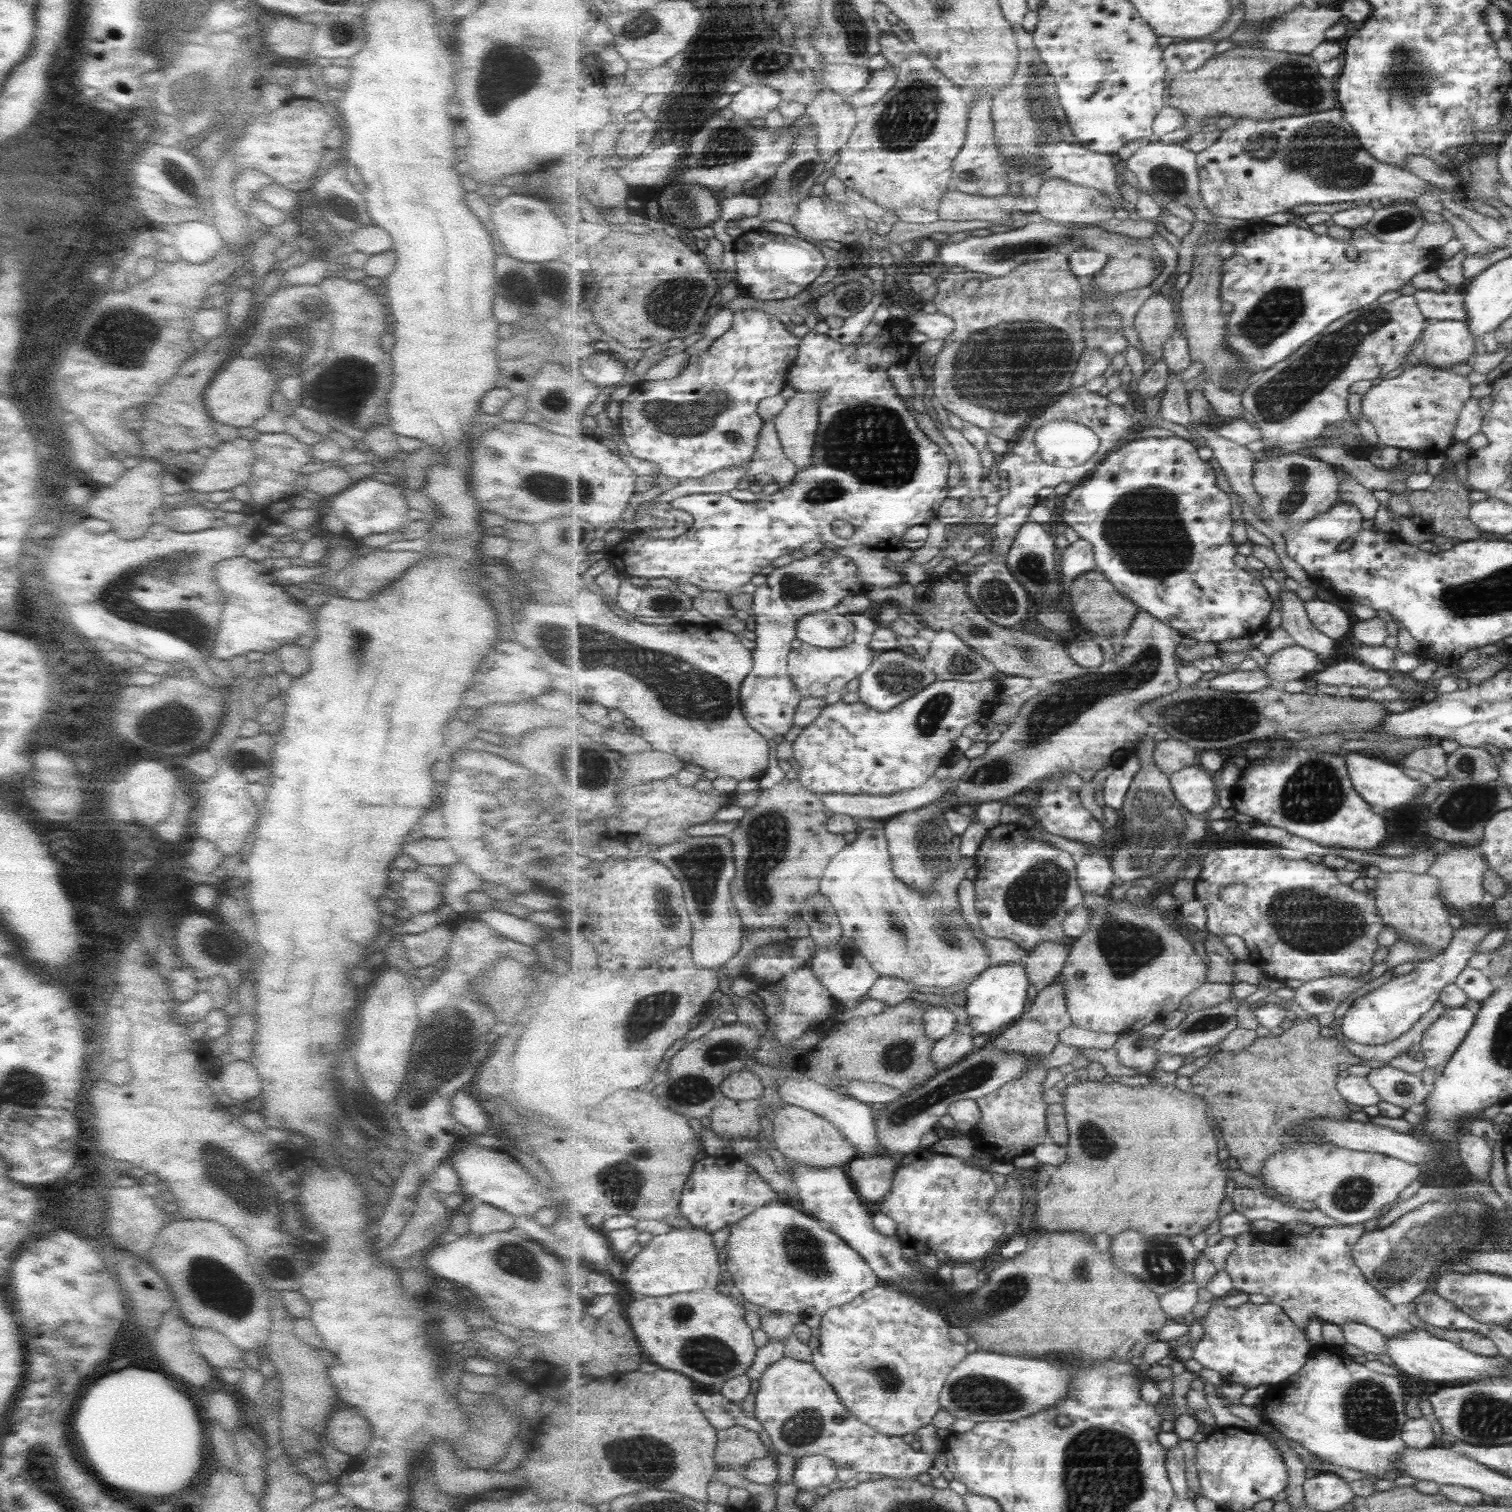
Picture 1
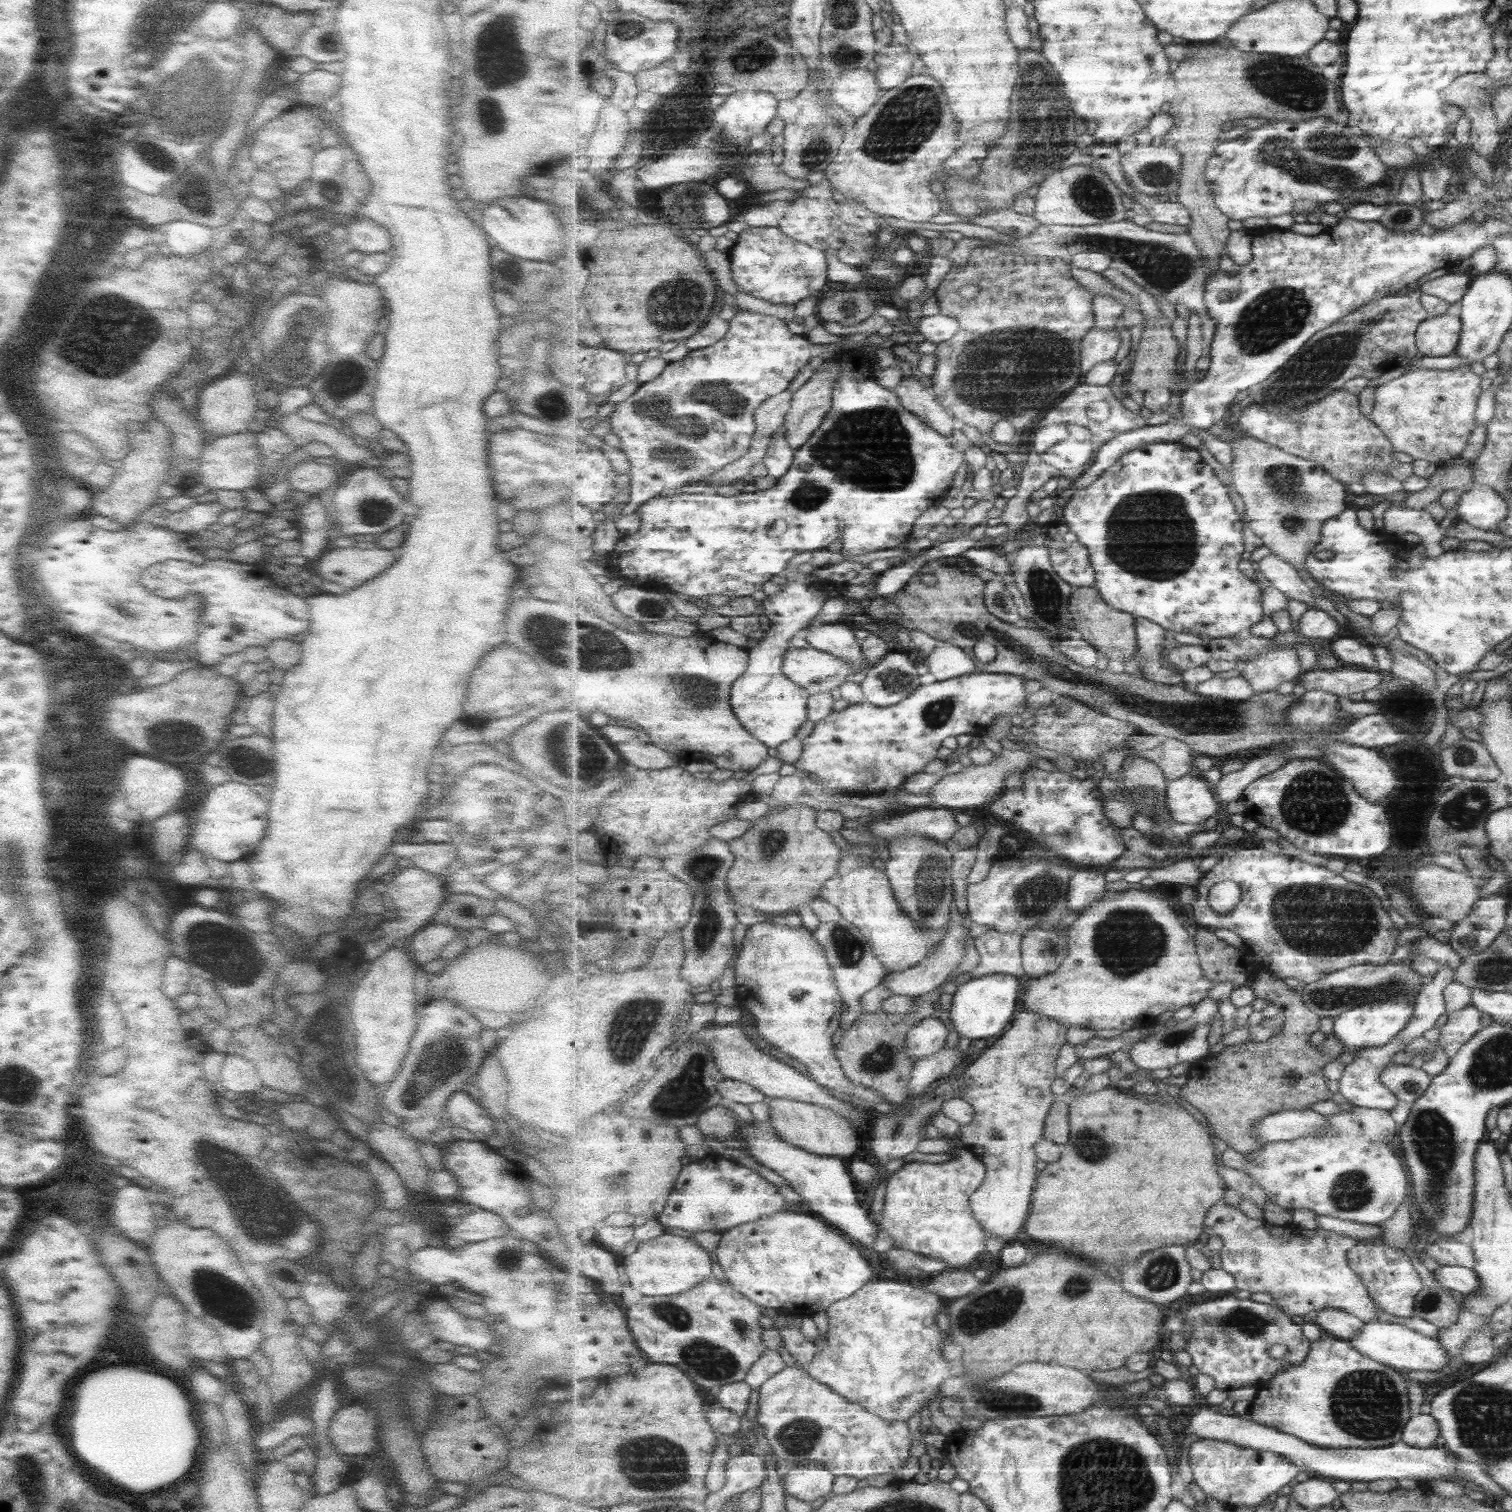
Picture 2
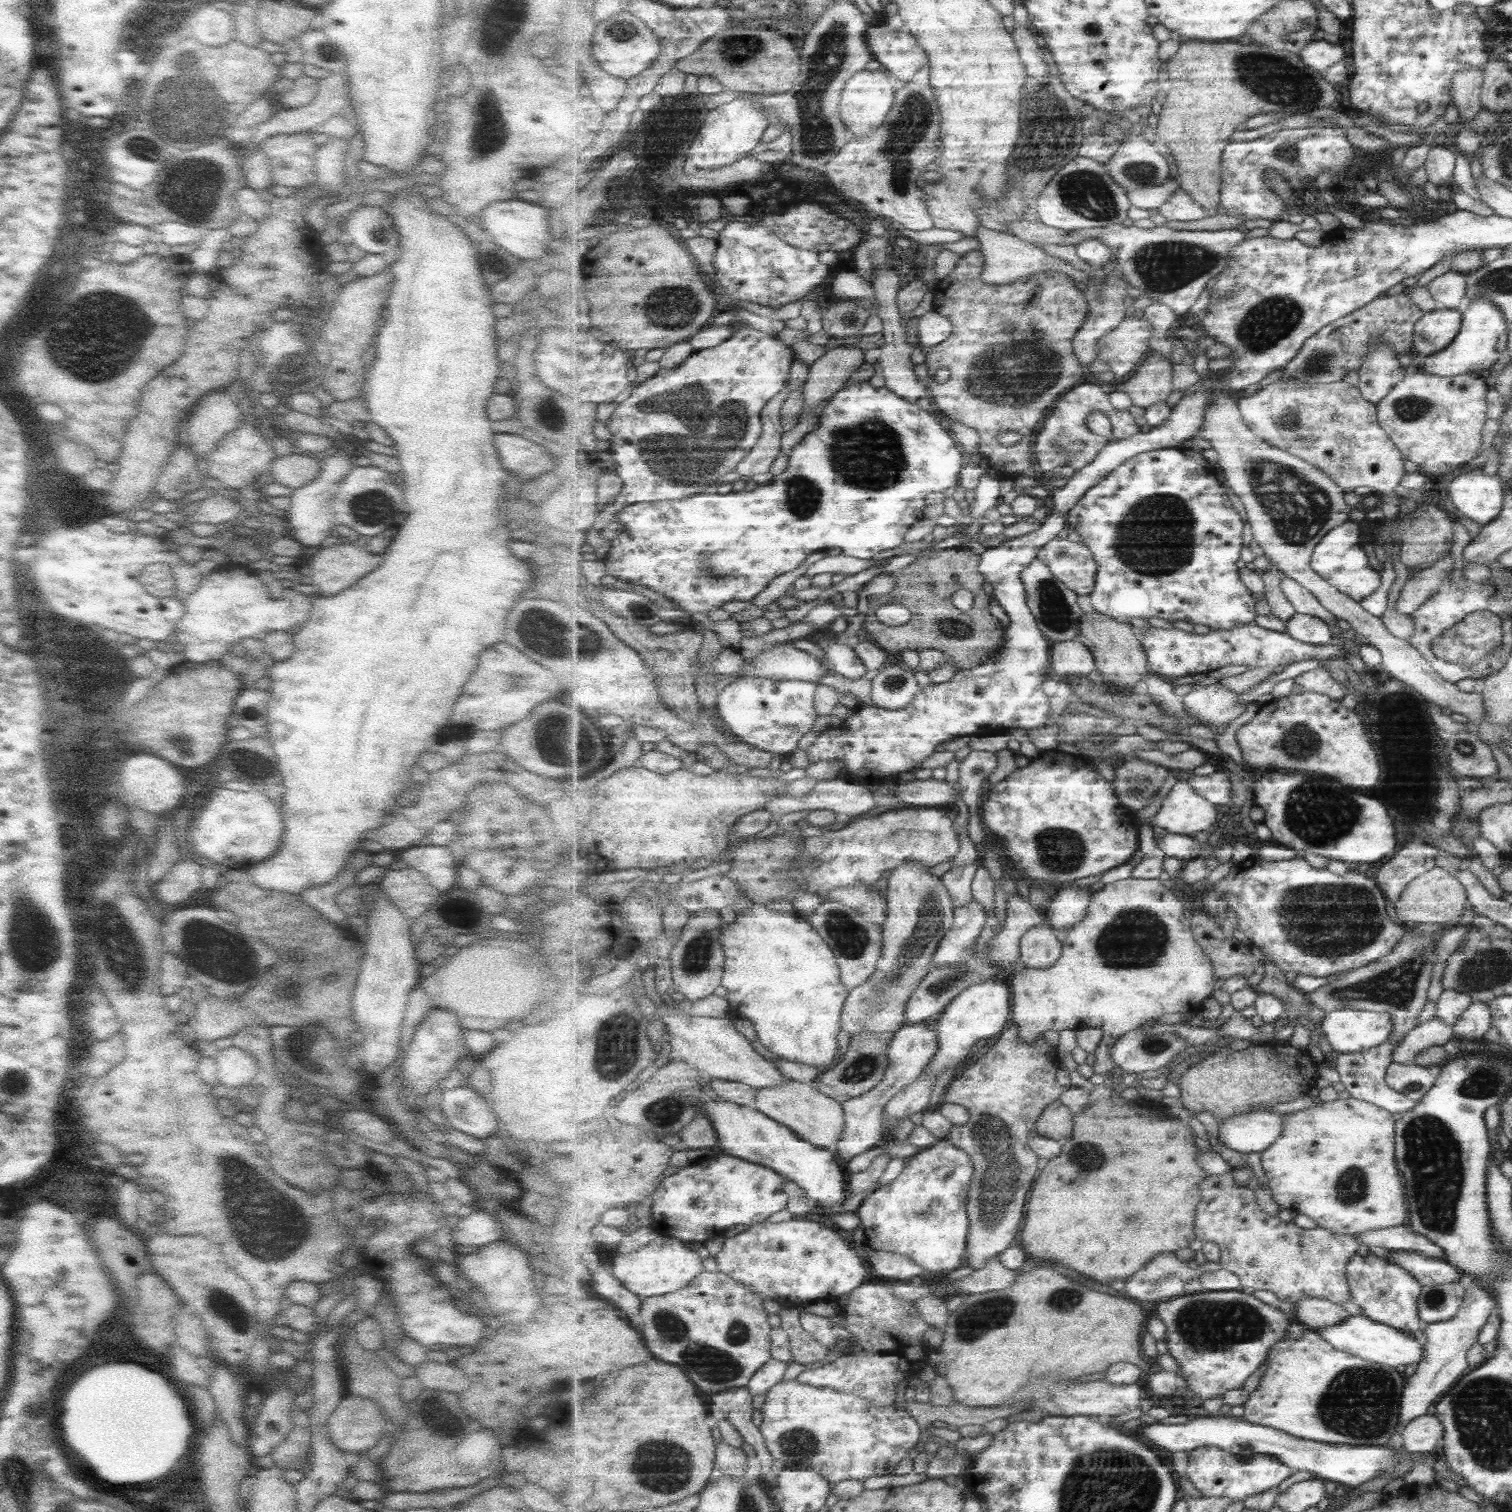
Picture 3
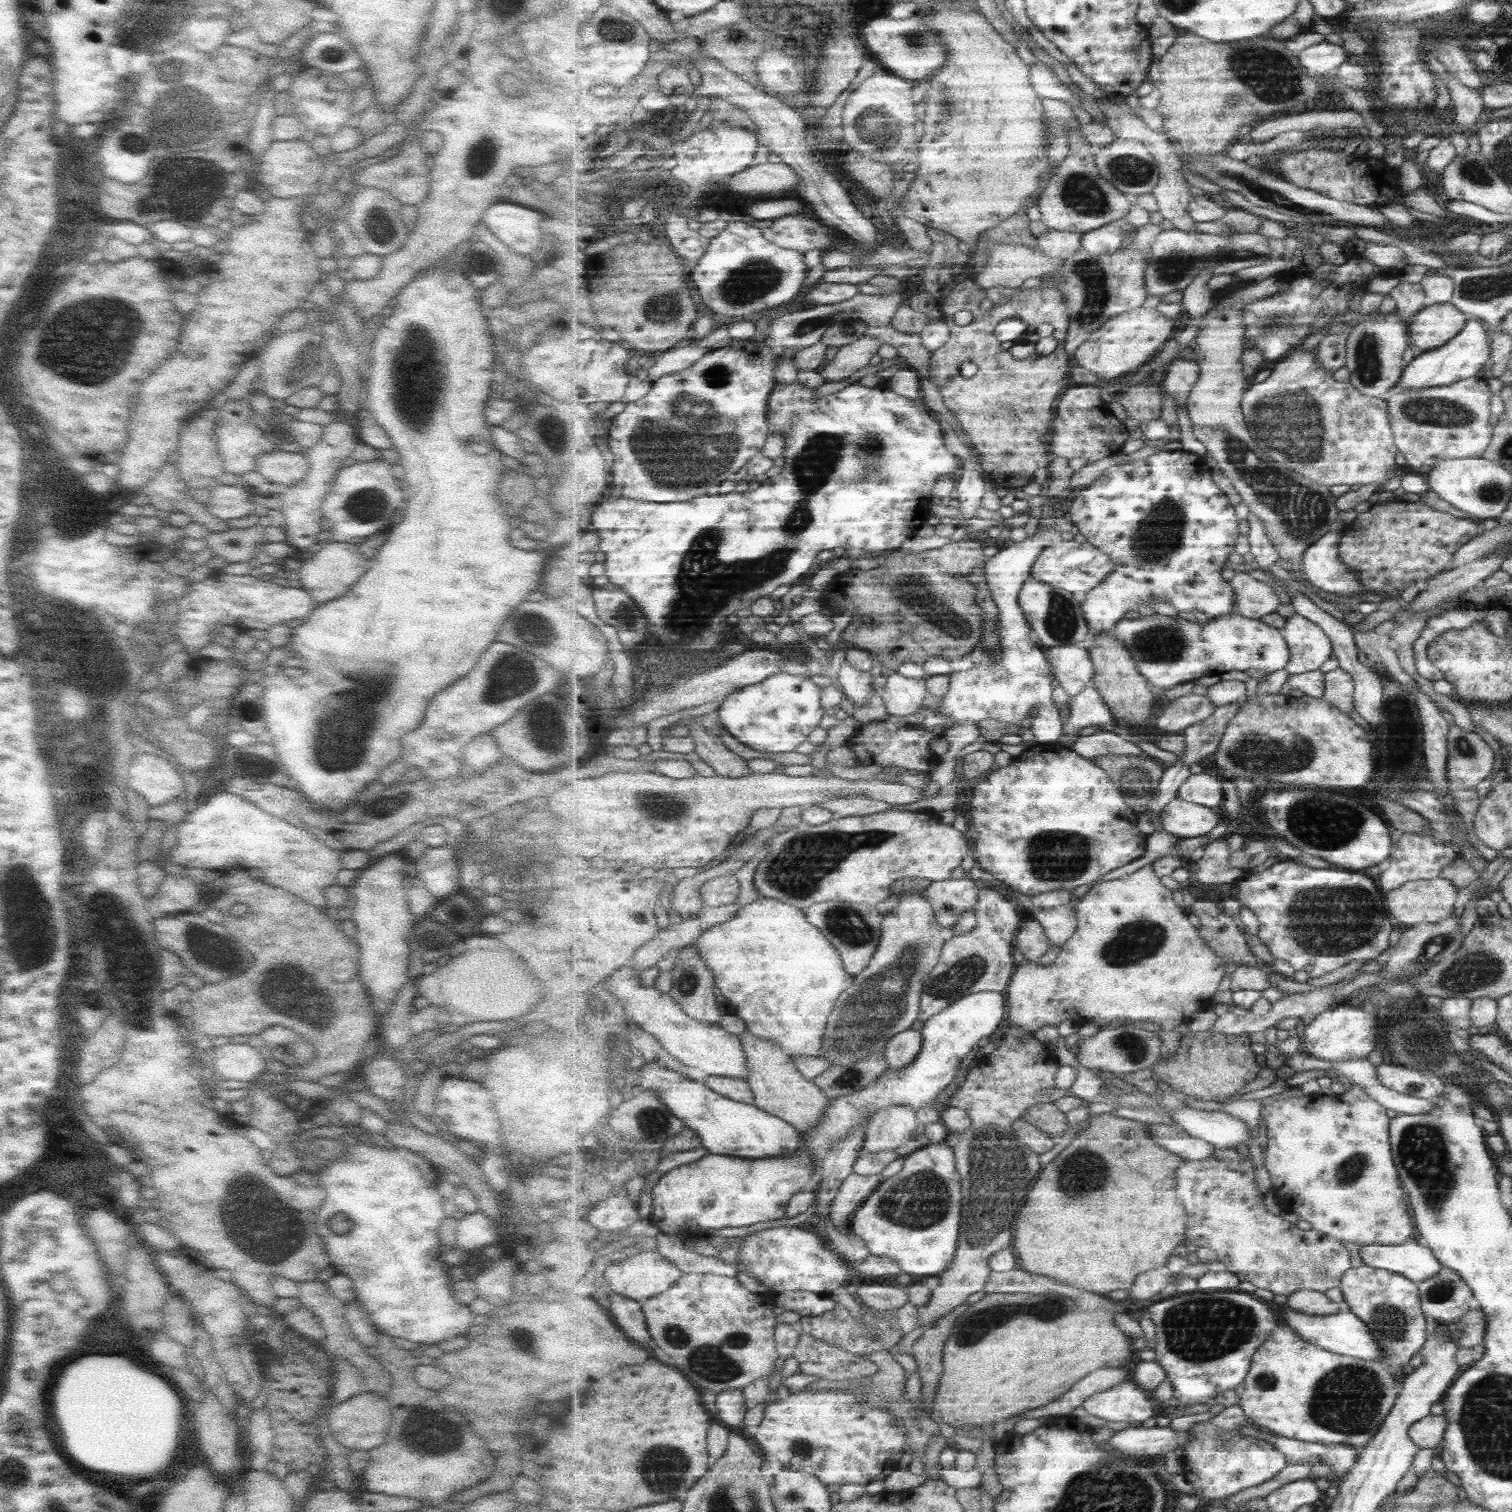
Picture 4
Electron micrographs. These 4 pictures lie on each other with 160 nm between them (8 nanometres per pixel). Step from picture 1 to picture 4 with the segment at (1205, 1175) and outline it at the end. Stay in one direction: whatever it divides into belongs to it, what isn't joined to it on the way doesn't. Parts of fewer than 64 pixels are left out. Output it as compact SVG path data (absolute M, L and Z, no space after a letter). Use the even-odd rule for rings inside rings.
M1107 1113L1091 1117L1088 1127L1081 1129L1069 1146L1044 1166L1038 1178L1032 1183L1027 1200L1024 1201L1023 1208L1020 1208L1019 1216L1016 1217L1015 1245L1012 1247L1015 1256L1018 1256L1019 1268L1036 1275L1049 1276L1057 1282L1063 1282L1063 1284L1083 1288L1083 1290L1089 1290L1089 1292L1104 1296L1111 1290L1126 1288L1129 1291L1137 1282L1138 1276L1142 1275L1143 1272L1165 1268L1173 1250L1186 1241L1188 1212L1186 1211L1186 1205L1178 1199L1178 1194L1175 1192L1177 1169L1182 1165L1181 1162L1185 1161L1185 1158L1160 1145L1152 1136L1150 1129L1147 1123L1121 1118L1121 1116L1115 1116L1115 1114Z

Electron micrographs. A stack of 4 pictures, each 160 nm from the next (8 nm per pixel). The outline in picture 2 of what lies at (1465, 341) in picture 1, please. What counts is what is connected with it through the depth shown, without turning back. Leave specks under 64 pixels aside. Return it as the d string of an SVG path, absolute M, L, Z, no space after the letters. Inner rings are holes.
M1458 312L1429 316L1418 328L1416 340L1421 356L1455 354L1462 335L1462 320Z

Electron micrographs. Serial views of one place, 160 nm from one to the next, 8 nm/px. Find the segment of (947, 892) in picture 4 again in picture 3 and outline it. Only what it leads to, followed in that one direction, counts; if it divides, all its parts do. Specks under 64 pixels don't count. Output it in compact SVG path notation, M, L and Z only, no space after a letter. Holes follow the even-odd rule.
M973 861L970 864L953 867L941 876L954 900L955 908L968 905L974 900L972 884L979 867L979 862L977 864Z

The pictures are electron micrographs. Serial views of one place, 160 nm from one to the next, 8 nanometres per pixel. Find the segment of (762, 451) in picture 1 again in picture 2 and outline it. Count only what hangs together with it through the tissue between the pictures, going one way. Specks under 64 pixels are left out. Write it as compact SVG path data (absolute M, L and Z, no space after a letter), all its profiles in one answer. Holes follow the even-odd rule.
M782 426L773 434L767 456L763 460L769 476L778 480L785 476L793 466L795 453L787 440L785 427Z

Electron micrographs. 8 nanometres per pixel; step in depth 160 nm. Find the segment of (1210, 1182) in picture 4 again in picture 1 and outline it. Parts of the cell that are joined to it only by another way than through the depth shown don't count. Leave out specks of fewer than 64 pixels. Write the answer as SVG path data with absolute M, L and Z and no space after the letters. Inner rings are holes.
M1365 1224L1360 1225L1339 1225L1332 1227L1314 1227L1314 1231L1309 1235L1301 1234L1297 1235L1290 1233L1289 1236L1285 1239L1285 1236L1277 1236L1273 1238L1271 1236L1263 1235L1261 1232L1255 1231L1253 1228L1250 1228L1247 1232L1239 1234L1234 1237L1238 1240L1237 1249L1231 1254L1231 1257L1227 1259L1226 1262L1226 1271L1231 1275L1231 1278L1234 1280L1234 1288L1245 1292L1247 1294L1262 1294L1265 1297L1269 1298L1271 1302L1278 1304L1283 1308L1283 1310L1291 1317L1291 1320L1294 1320L1294 1323L1298 1325L1299 1328L1307 1328L1311 1320L1319 1320L1321 1322L1335 1323L1339 1326L1342 1324L1347 1324L1350 1322L1356 1322L1359 1324L1365 1324L1371 1326L1375 1330L1382 1332L1387 1338L1392 1338L1393 1336L1398 1336L1399 1334L1407 1334L1408 1332L1413 1332L1414 1327L1408 1318L1402 1316L1397 1312L1397 1308L1394 1304L1391 1304L1390 1300L1387 1300L1386 1296L1383 1296L1382 1292L1379 1292L1378 1288L1375 1288L1375 1285L1372 1285L1370 1281L1367 1280L1365 1273L1362 1269L1359 1268L1359 1265L1355 1262L1353 1251L1354 1247L1358 1244L1358 1240L1362 1238L1365 1234Z

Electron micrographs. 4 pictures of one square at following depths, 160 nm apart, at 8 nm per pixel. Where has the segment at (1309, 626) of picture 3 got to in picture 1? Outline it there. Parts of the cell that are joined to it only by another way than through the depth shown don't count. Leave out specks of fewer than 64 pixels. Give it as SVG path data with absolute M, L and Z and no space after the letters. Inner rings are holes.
M1312 599L1306 602L1306 609L1311 624L1338 643L1351 630L1351 612L1340 608L1337 602Z

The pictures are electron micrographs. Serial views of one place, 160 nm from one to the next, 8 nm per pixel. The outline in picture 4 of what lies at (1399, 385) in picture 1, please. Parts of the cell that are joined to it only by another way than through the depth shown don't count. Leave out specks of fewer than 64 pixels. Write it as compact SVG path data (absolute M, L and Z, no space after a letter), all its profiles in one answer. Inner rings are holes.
M1477 375L1447 386L1394 391L1387 397L1387 404L1389 404L1390 423L1397 448L1405 456L1406 464L1415 473L1424 476L1427 476L1442 460L1481 457L1489 438L1492 438L1491 424L1489 424L1489 388L1481 378L1477 378Z

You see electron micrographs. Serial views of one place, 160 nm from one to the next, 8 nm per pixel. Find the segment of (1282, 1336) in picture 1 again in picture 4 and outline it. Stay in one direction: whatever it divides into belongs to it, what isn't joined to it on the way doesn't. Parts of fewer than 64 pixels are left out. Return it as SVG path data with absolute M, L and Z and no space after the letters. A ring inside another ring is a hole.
M1237 1290L1163 1296L1148 1312L1155 1324L1156 1360L1167 1371L1180 1406L1213 1402L1218 1394L1235 1390L1247 1378L1255 1353L1279 1324L1271 1306L1255 1302L1251 1294L1237 1294Z

